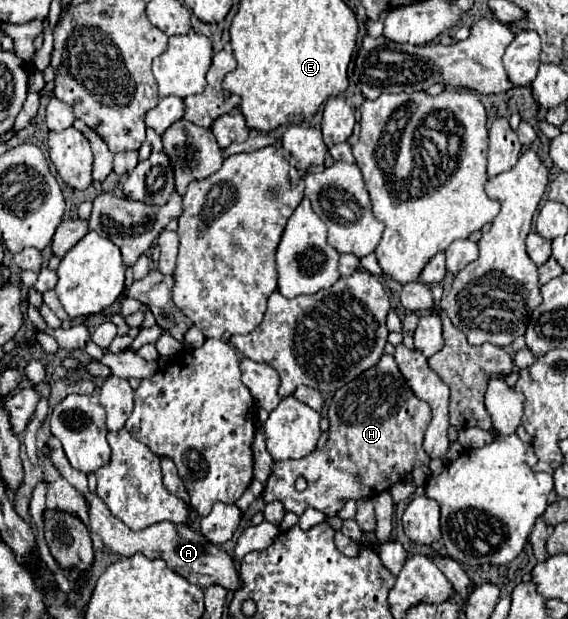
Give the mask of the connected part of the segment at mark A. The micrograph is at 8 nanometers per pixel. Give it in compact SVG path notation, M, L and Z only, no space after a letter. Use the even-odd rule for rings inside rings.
M62 447L52 449L50 459L52 459L54 467L60 471L60 475L62 475L80 495L84 495L84 499L88 501L90 531L98 533L98 535L102 537L104 545L106 545L110 551L114 551L114 553L118 553L118 555L122 555L122 557L132 557L134 553L140 551L140 553L142 553L144 557L148 557L148 559L164 559L166 565L168 565L172 571L176 571L178 575L182 575L184 579L188 579L190 583L194 583L194 585L198 585L198 587L202 587L202 589L206 589L206 587L210 587L210 585L214 585L214 583L218 583L218 585L222 585L222 587L226 587L226 589L230 589L230 591L234 591L234 587L238 587L238 571L236 571L236 567L234 567L232 557L230 557L226 551L222 551L220 547L208 543L194 527L190 527L190 525L174 525L174 523L170 523L170 521L162 521L162 523L154 523L154 525L150 525L150 527L146 527L146 529L134 531L134 529L130 529L128 525L124 525L118 517L114 517L114 515L110 513L110 509L104 505L104 501L102 501L96 493L90 493L90 491L88 491L86 473L76 471L76 469L70 467L70 463L68 463L68 459L66 459Z

